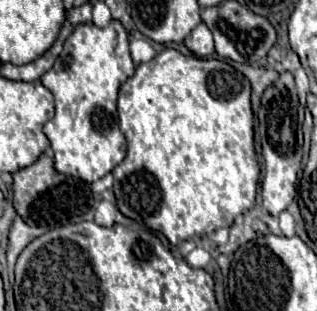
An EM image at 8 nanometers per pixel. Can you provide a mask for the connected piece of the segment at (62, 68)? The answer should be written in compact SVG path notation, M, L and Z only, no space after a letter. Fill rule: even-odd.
M111 20L105 28L97 28L91 22L73 28L53 68L41 78L43 86L55 96L55 116L43 130L55 152L57 172L91 184L125 158L127 140L119 130L117 92L133 72L135 64L129 54L127 32L119 20Z

